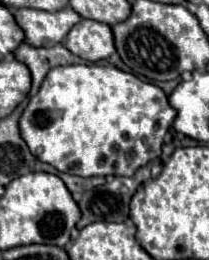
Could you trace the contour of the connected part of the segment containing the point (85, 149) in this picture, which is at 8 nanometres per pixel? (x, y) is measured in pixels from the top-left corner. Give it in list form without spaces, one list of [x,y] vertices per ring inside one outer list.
[[[59,65],[53,67],[35,97],[29,99],[21,113],[19,129],[29,151],[43,163],[53,165],[57,171],[95,177],[95,175],[133,175],[139,167],[161,155],[163,137],[169,131],[177,111],[169,105],[161,87],[145,83],[133,73],[105,65]]]

